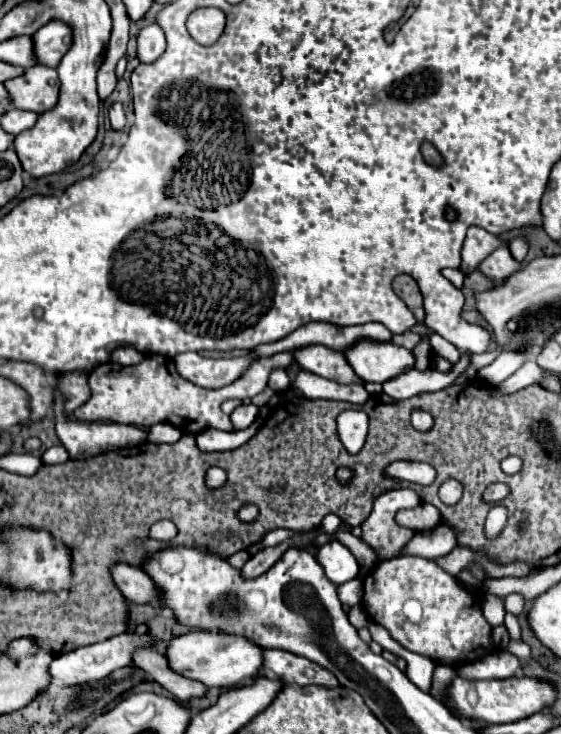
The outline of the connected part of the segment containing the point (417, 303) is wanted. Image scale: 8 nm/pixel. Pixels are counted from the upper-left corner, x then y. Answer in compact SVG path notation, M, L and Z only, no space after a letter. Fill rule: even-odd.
M402 274L394 280L394 292L396 296L400 296L400 300L410 308L410 312L416 316L418 322L424 320L424 308L422 308L422 294L418 290L418 284L414 282L414 278Z

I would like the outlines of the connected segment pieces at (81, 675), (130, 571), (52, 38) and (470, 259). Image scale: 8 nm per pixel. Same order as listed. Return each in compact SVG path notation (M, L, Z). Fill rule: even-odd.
M130 632L130 634L114 636L114 638L110 638L110 640L106 640L106 642L100 642L100 644L90 644L90 646L76 648L74 652L68 652L68 654L58 656L58 658L48 666L50 682L62 680L64 684L74 686L74 684L88 684L88 682L94 682L94 680L104 680L104 678L108 678L114 670L118 670L118 668L130 664L130 660L132 660L132 650L134 650L136 646L138 646L138 648L140 648L140 646L152 646L152 638L150 638L148 634L144 634L144 636L134 636L134 634Z
M118 562L110 568L114 586L122 592L122 596L132 604L156 604L158 596L152 586L150 576L136 566L126 562Z
M52 20L34 34L34 52L40 64L56 68L72 46L72 28L62 20Z
M468 228L468 236L464 240L464 248L462 248L462 272L470 274L486 256L490 256L496 248L500 248L502 244L506 244L502 238L482 230L482 228Z

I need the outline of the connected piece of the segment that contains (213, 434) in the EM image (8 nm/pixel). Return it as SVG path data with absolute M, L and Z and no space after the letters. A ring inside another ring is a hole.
M258 418L256 422L252 422L252 426L238 430L238 432L218 432L218 430L206 430L200 432L196 436L196 446L202 452L226 452L226 450L234 450L242 444L246 444L264 424L264 418Z

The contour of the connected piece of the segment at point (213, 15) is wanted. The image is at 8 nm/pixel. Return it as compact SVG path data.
M198 8L186 20L186 28L190 36L202 46L214 44L224 32L224 24L226 24L226 16L218 8Z

